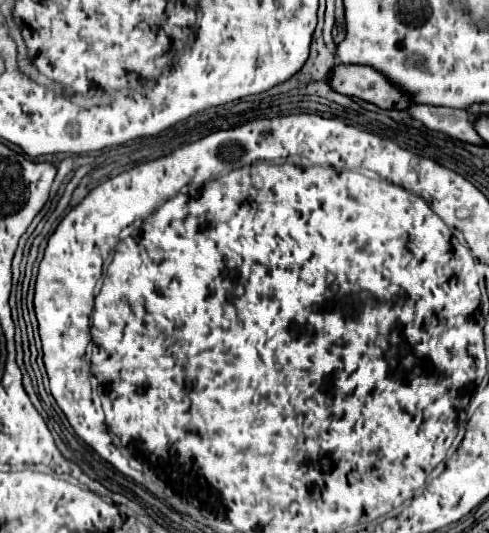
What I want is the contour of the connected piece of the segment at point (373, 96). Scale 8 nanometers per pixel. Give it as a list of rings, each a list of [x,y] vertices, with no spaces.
[[[335,66],[329,86],[339,94],[363,98],[379,108],[405,110],[411,102],[405,94],[399,94],[383,74],[369,66]]]

